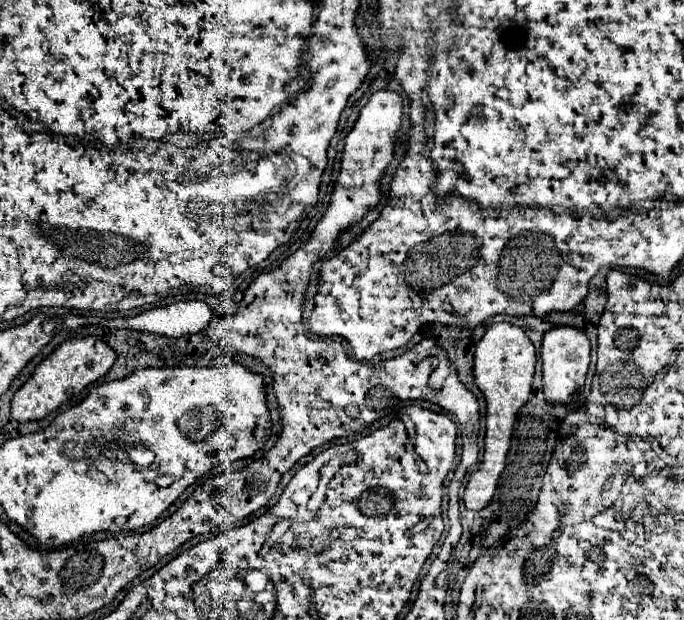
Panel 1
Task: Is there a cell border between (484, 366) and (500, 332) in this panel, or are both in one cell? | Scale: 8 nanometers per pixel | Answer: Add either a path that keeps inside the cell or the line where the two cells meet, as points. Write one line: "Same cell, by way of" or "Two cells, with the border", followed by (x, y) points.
Same cell, by way of (489, 348)

